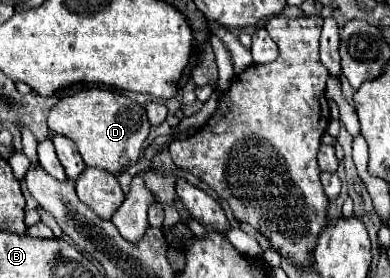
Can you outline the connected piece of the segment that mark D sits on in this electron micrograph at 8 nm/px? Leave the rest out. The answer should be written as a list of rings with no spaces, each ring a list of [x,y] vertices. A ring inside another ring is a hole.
[[[90,87],[62,99],[48,113],[48,129],[52,135],[72,139],[86,167],[98,167],[112,175],[120,175],[140,159],[144,141],[150,133],[150,123],[146,119],[144,107],[134,99],[112,89]]]

